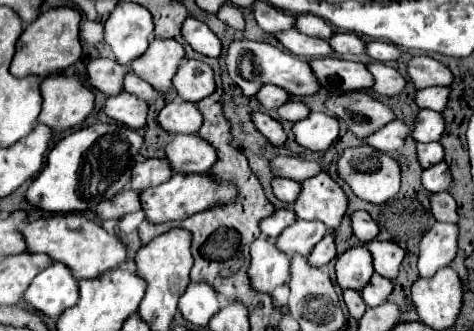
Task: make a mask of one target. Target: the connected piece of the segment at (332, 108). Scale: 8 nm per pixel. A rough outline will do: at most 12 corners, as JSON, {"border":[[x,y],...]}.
{"border":[[368,92],[332,94],[326,108],[366,138],[396,120]]}

